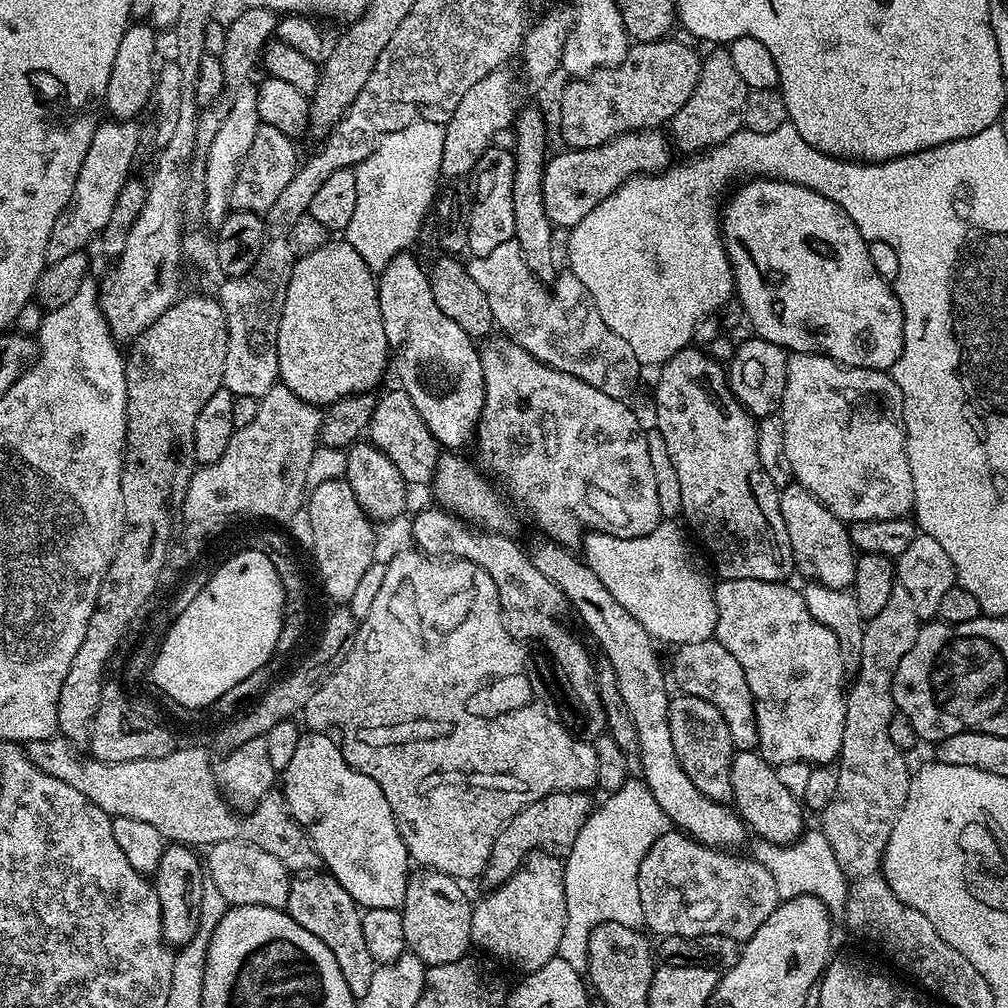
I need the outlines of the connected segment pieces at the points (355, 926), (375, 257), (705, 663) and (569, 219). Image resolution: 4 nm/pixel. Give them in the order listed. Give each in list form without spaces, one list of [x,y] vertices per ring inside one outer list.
[[[320,870],[297,875],[290,883],[286,911],[303,928],[310,930],[314,938],[322,938],[322,942],[326,942],[330,954],[334,954],[334,959],[338,961],[342,978],[346,978],[346,986],[350,986],[350,994],[357,998],[366,994],[370,978],[374,978],[374,970],[378,965],[374,958],[370,958],[370,949],[362,938],[361,909],[350,898],[350,894],[342,890],[337,880]]]
[[[416,118],[402,130],[380,137],[372,153],[355,165],[358,206],[354,206],[350,226],[342,236],[362,254],[362,262],[373,274],[383,272],[396,255],[413,247],[424,215],[429,215],[438,195],[436,180],[440,176],[444,124],[432,120]]]
[[[713,638],[710,640],[702,641],[702,642],[690,642],[689,644],[682,644],[679,645],[675,649],[676,652],[672,656],[672,672],[670,668],[670,676],[672,679],[672,676],[674,679],[676,679],[676,684],[681,693],[686,696],[697,696],[698,698],[702,698],[706,702],[710,702],[714,706],[718,706],[718,714],[722,714],[722,718],[726,718],[726,726],[730,730],[730,738],[732,739],[733,745],[737,749],[740,750],[752,750],[759,745],[760,739],[758,738],[758,722],[756,721],[756,699],[752,697],[750,694],[750,686],[746,686],[746,674],[742,670],[742,666],[738,666],[738,658],[734,658],[734,654],[730,654],[730,650],[726,650],[726,646],[722,646],[719,642],[719,640]]]
[[[643,128],[641,132],[624,132],[593,148],[563,150],[544,165],[542,178],[542,202],[546,208],[546,218],[557,229],[571,230],[631,176],[655,174],[669,167],[668,159],[674,156],[670,140],[663,131]]]

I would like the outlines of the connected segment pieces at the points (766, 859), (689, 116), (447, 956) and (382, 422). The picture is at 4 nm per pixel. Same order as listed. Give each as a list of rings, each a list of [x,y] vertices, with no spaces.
[[[805,831],[790,844],[770,844],[759,838],[753,841],[750,856],[753,860],[764,864],[766,870],[770,872],[781,901],[793,900],[802,895],[813,896],[827,906],[829,913],[843,913],[846,884],[842,879],[838,862],[834,858],[834,850],[830,850],[830,842],[826,842],[823,832]]]
[[[717,47],[709,56],[705,55],[694,94],[690,94],[686,106],[682,106],[682,110],[678,110],[678,114],[674,114],[670,121],[670,136],[675,151],[688,152],[684,154],[706,152],[741,131],[744,128],[744,107],[749,91],[746,82],[738,78],[738,70],[734,70],[734,61],[727,47]]]
[[[421,867],[413,871],[406,882],[406,898],[400,909],[402,927],[406,933],[407,951],[419,958],[426,966],[442,966],[446,962],[458,962],[469,955],[468,948],[473,947],[471,940],[471,916],[474,907],[473,901],[468,901],[464,893],[465,885],[455,876],[448,876],[433,868]]]
[[[399,386],[393,388],[393,392],[386,393],[384,397],[381,395],[377,399],[374,414],[368,423],[367,439],[375,448],[380,448],[382,454],[386,454],[390,462],[394,462],[394,466],[398,466],[402,478],[409,486],[431,485],[442,449],[437,444],[434,434],[430,434],[426,422],[422,422],[422,414],[418,414],[414,402],[410,402],[410,394],[406,394]]]

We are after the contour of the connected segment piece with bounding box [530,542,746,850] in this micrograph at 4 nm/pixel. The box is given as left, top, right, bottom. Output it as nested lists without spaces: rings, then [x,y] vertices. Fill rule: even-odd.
[[[555,542],[545,545],[545,548],[531,549],[532,564],[562,590],[565,601],[580,615],[581,622],[588,627],[597,646],[604,651],[601,652],[603,659],[614,666],[622,702],[626,702],[626,710],[630,710],[630,718],[634,718],[634,730],[638,730],[642,779],[650,794],[654,794],[654,802],[662,806],[669,821],[685,836],[714,849],[739,849],[736,847],[743,842],[746,833],[746,825],[739,812],[727,803],[706,798],[702,790],[690,782],[686,770],[682,770],[678,762],[678,754],[674,754],[668,721],[670,691],[664,685],[666,672],[660,669],[660,660],[656,657],[657,645],[651,634],[606,590],[598,575],[571,547]]]

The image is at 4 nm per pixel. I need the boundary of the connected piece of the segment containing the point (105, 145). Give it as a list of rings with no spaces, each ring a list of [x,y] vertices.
[[[108,118],[94,130],[94,138],[90,138],[90,150],[86,150],[86,158],[82,158],[82,170],[78,170],[78,178],[74,182],[70,202],[62,210],[58,222],[54,222],[54,230],[50,230],[49,261],[61,260],[66,258],[66,254],[87,249],[87,244],[103,233],[114,211],[114,202],[118,202],[118,190],[122,190],[125,181],[130,178],[131,172],[128,171],[140,148],[140,128],[137,124],[135,119]]]

